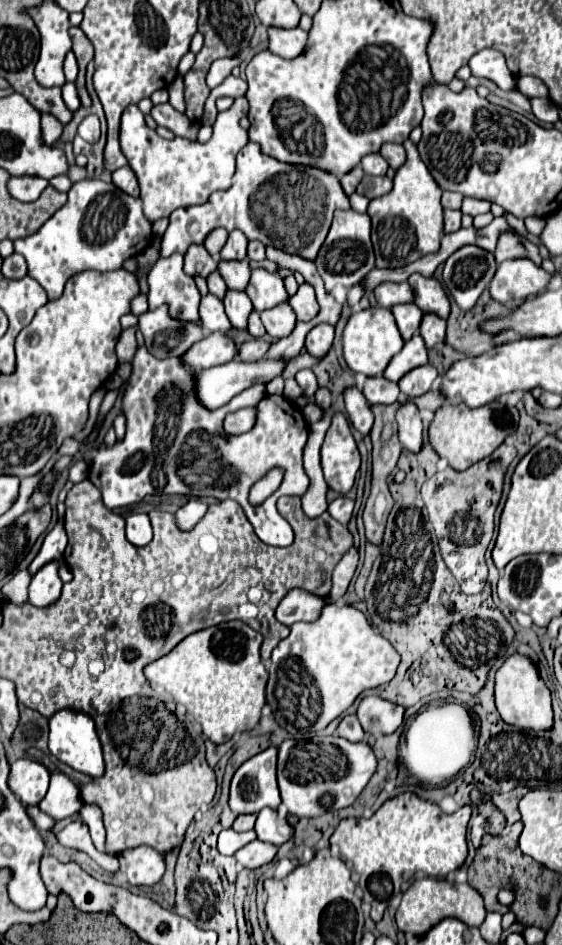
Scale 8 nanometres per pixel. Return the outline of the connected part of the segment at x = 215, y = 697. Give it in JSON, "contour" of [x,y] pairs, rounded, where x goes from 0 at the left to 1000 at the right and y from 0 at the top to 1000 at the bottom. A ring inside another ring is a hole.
{"contour":[[[402,657],[335,672],[295,695],[267,702],[256,712],[267,723],[292,727],[317,744],[331,746],[335,759],[359,767],[363,778],[377,786],[395,788],[416,776],[448,774],[463,765],[477,721],[463,685],[463,670],[431,657]]]}

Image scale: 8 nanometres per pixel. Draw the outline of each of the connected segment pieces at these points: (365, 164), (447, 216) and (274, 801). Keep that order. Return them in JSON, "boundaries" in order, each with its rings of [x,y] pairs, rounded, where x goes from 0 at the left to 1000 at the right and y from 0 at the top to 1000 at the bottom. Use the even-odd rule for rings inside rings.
{"boundaries":[[[[676,162],[651,164],[641,175],[651,185],[687,185],[687,181],[690,181],[690,172],[687,172],[687,168],[680,168]]],[[[794,221],[790,223],[790,244],[794,247],[808,247],[822,240],[822,223],[808,223],[808,221]]],[[[473,793],[427,810],[409,833],[409,856],[420,862],[459,860],[466,854],[495,856],[498,837],[491,826],[491,807],[495,793]]]]}

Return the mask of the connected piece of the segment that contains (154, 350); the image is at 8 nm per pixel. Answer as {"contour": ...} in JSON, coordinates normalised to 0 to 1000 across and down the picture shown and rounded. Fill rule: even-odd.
{"contour":[[[295,325],[260,329],[246,338],[246,348],[260,359],[260,367],[281,380],[324,378],[342,363],[363,357],[356,342],[302,338],[302,329],[295,329]]]}

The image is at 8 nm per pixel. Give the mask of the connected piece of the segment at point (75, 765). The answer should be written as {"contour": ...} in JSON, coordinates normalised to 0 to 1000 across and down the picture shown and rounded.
{"contour":[[[125,750],[103,752],[89,759],[89,784],[85,784],[89,797],[100,799],[110,807],[125,810],[132,816],[142,816],[164,824],[174,824],[185,820],[185,801],[181,801],[181,790],[167,771],[164,759],[149,754],[135,754]]]}

